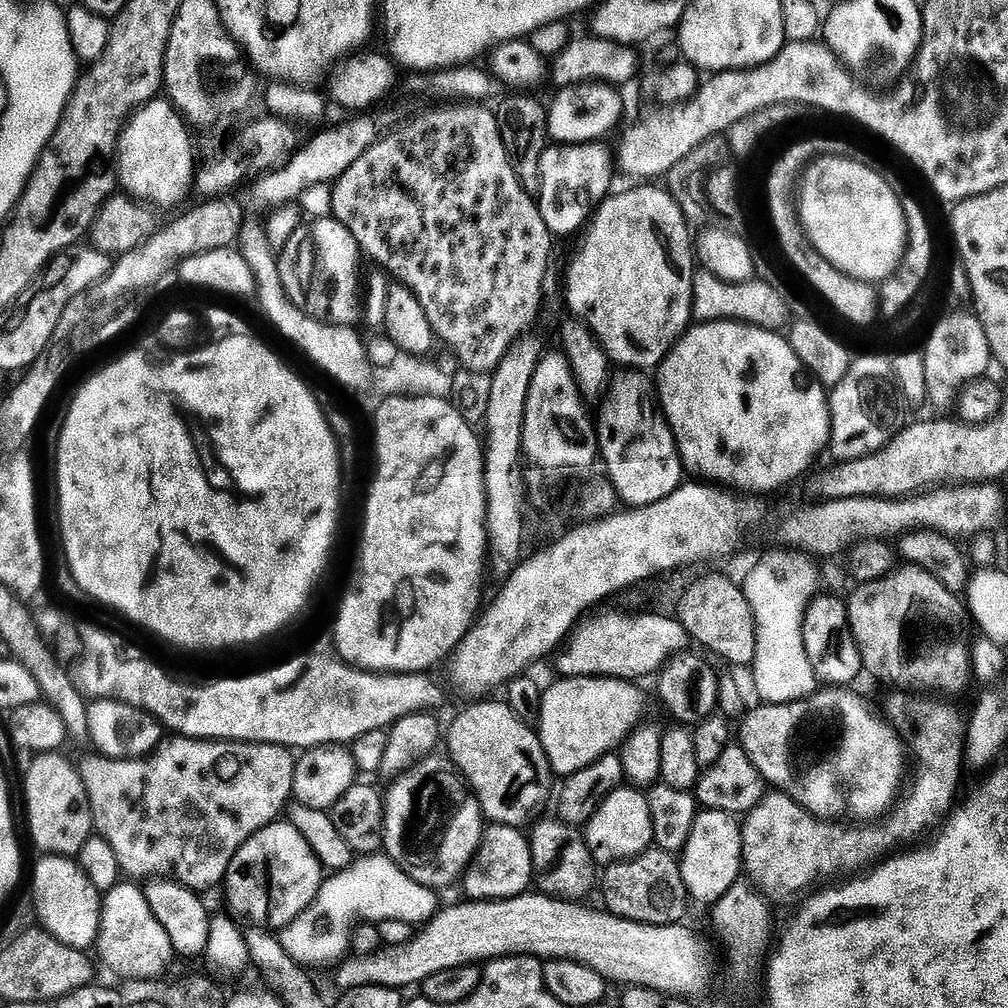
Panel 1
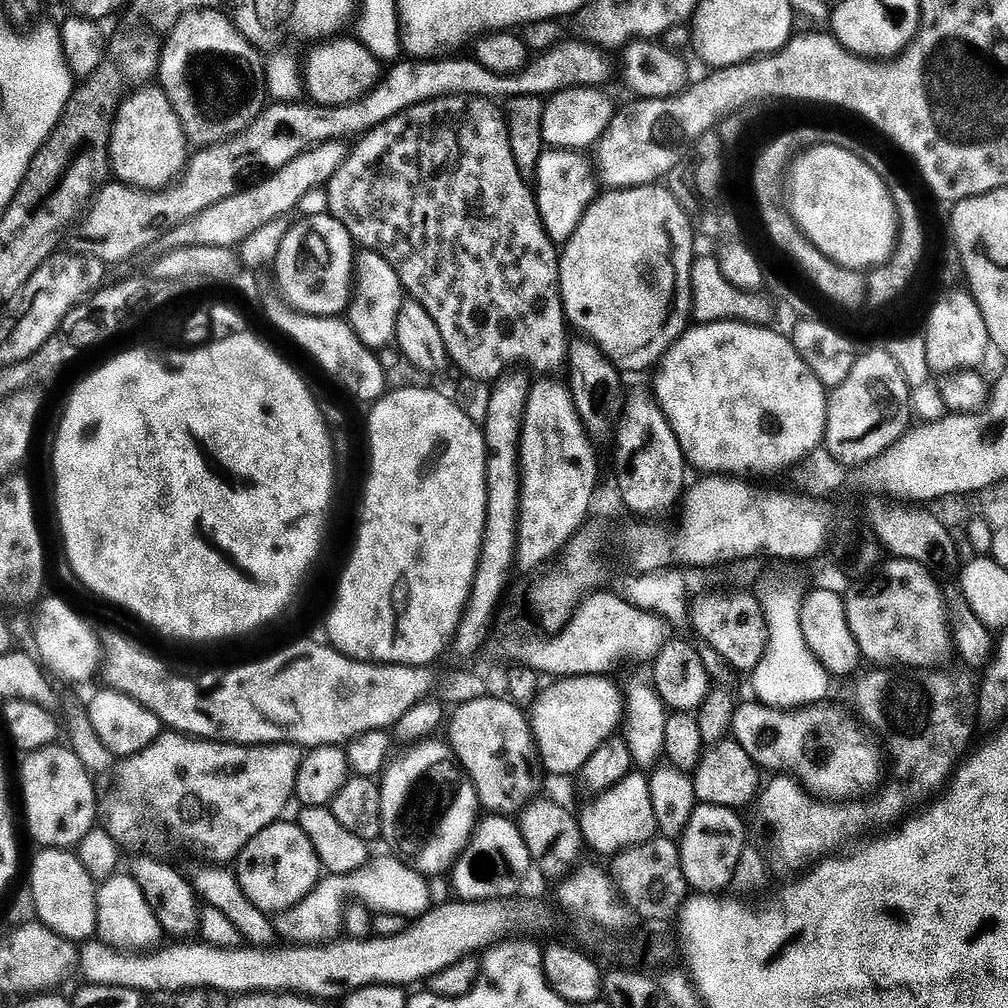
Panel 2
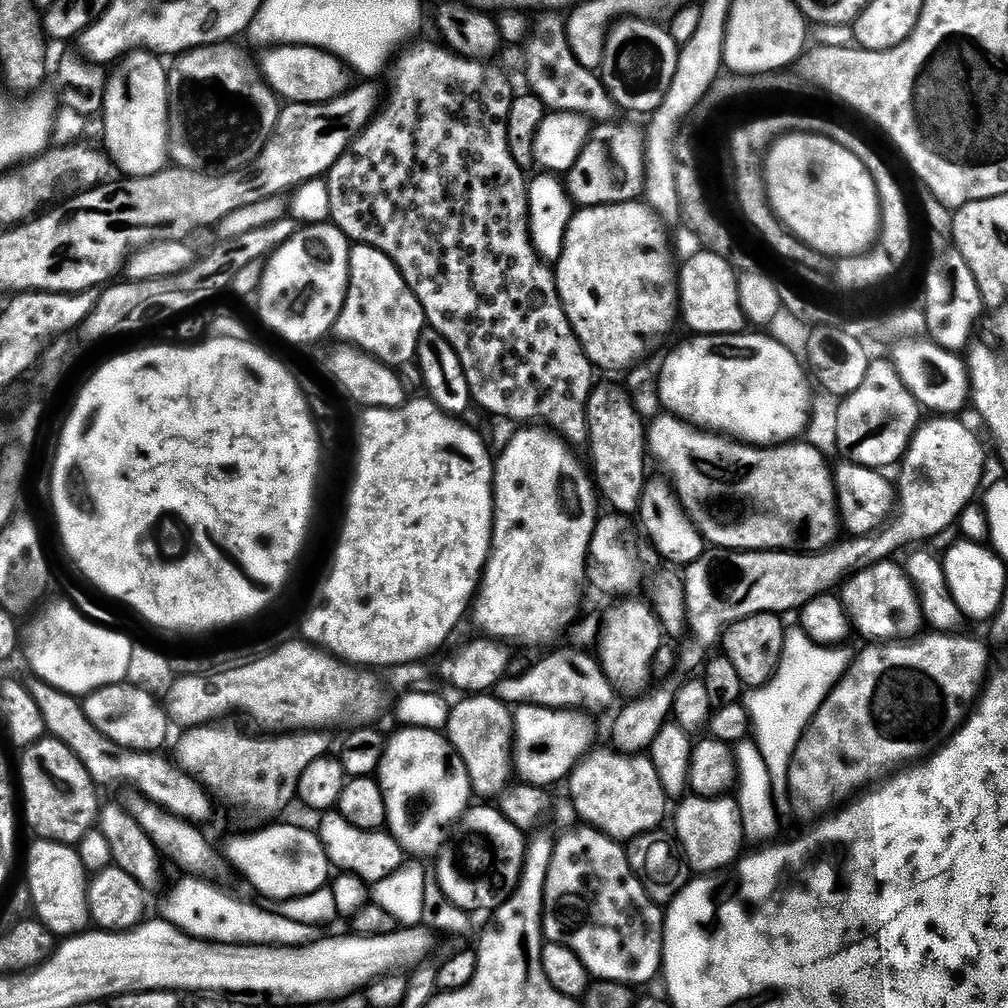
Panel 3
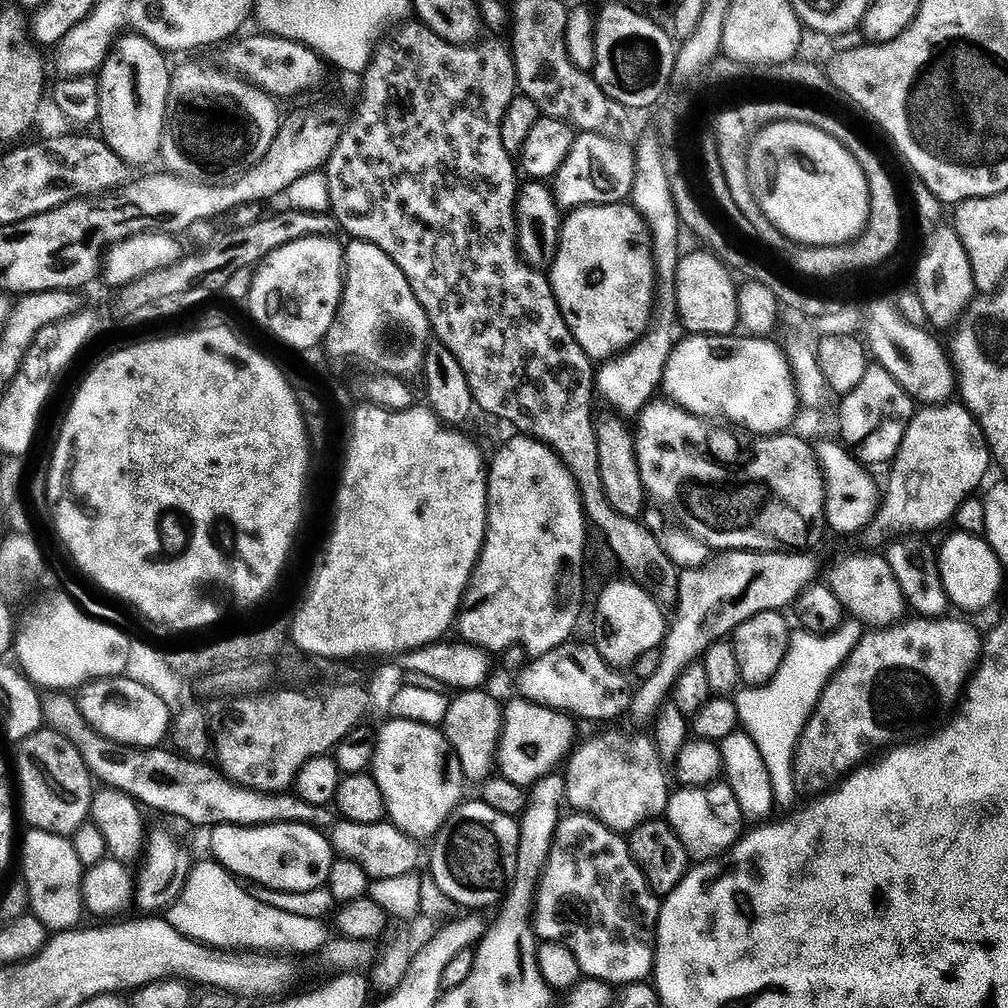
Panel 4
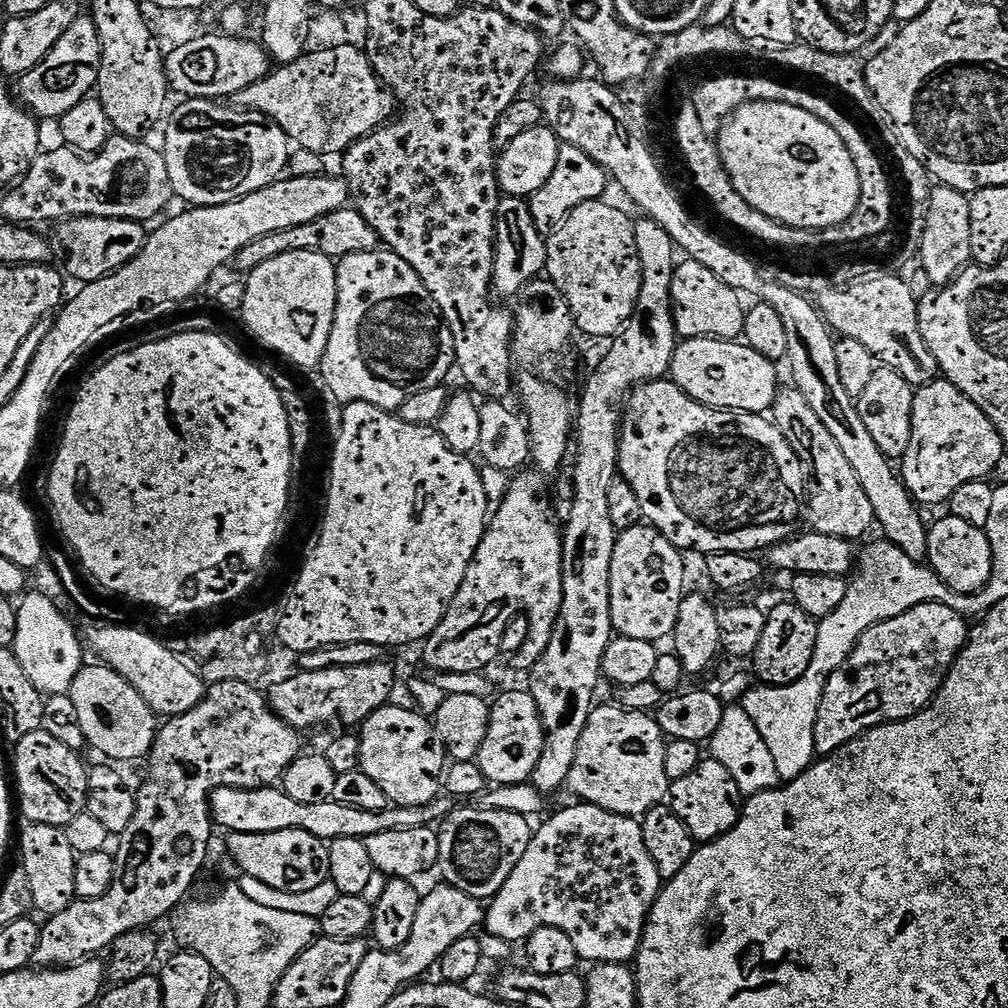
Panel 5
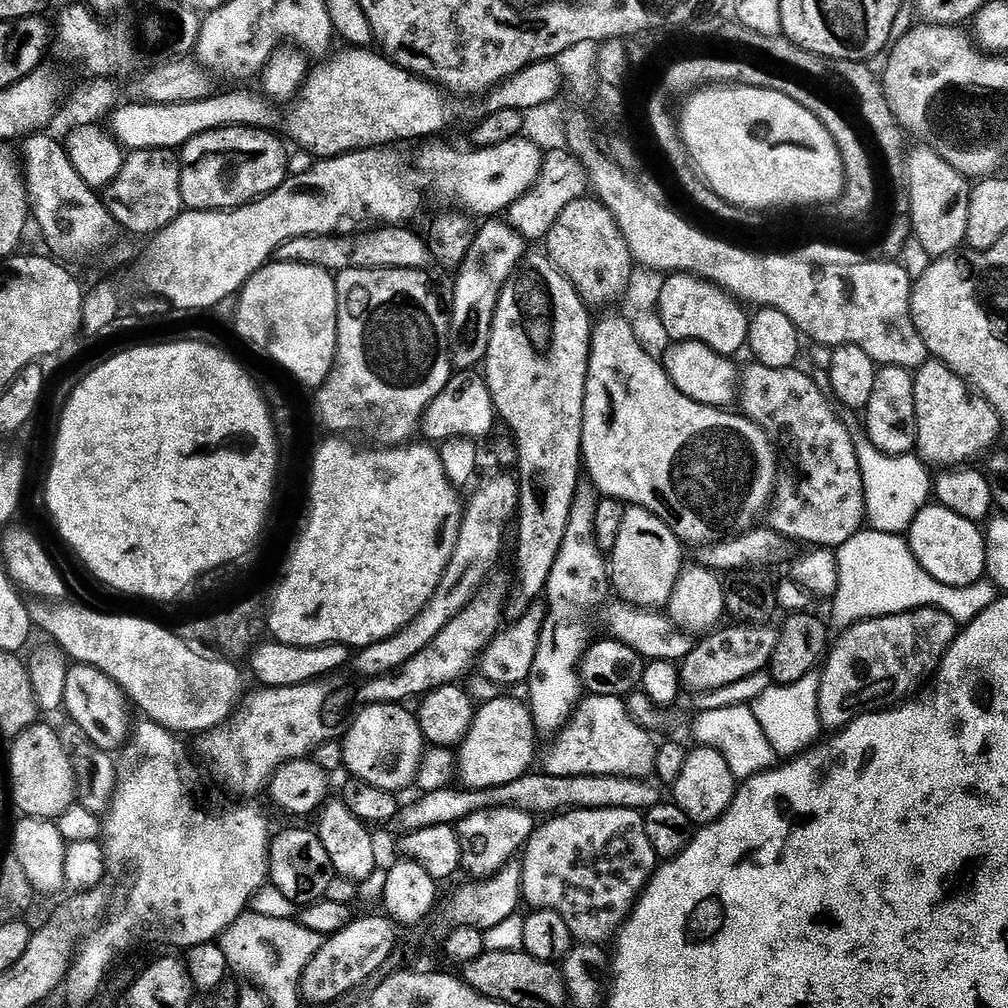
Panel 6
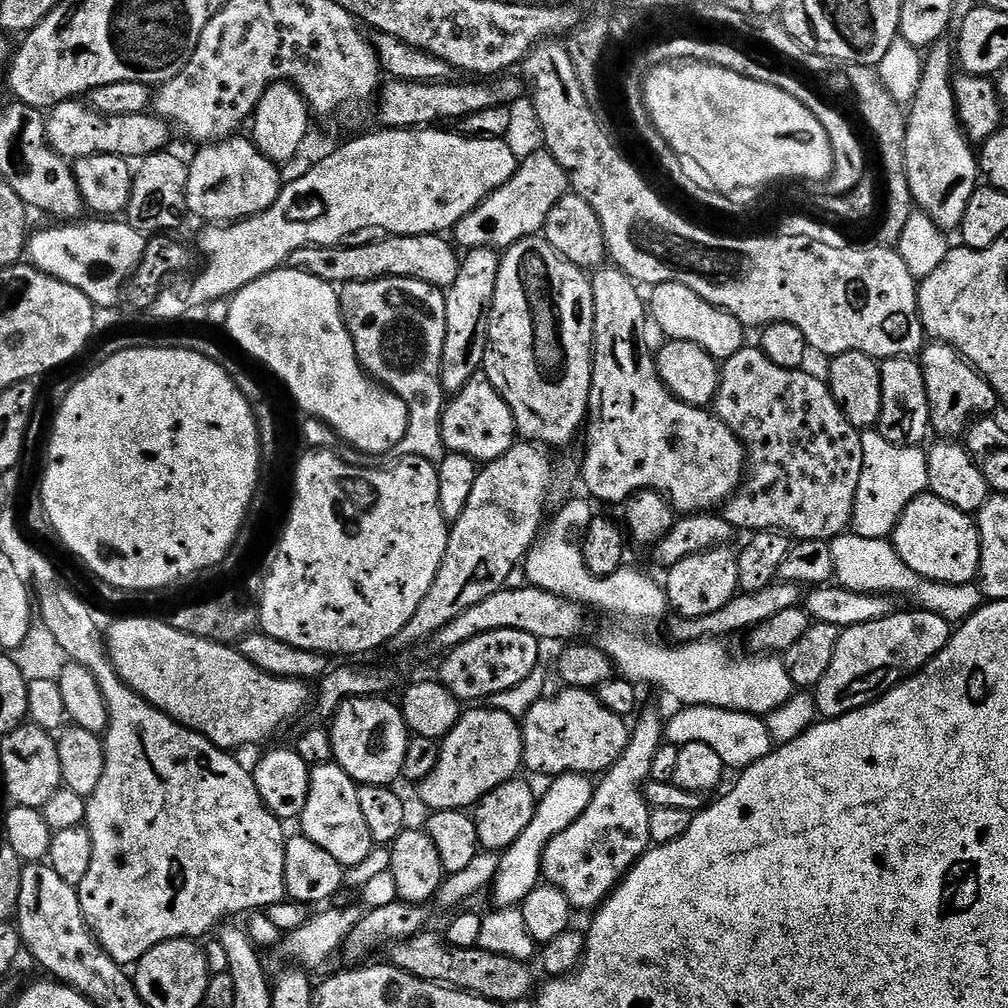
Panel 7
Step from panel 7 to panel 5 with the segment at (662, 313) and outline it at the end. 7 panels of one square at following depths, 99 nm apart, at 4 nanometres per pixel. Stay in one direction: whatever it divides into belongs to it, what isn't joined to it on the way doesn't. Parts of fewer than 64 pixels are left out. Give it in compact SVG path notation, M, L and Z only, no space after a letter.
M684 258L675 267L672 310L677 337L690 340L736 340L744 331L746 308L740 305L741 294L726 286L698 261Z

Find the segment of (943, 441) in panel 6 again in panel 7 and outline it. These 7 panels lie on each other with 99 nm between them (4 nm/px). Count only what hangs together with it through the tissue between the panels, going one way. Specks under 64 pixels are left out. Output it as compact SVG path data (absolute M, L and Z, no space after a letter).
M928 342L919 353L918 359L924 375L926 398L930 408L930 428L935 435L937 432L937 437L963 437L970 424L970 418L996 412L994 411L996 404L998 405L996 391L962 354L958 354L958 350L954 350L948 344Z

